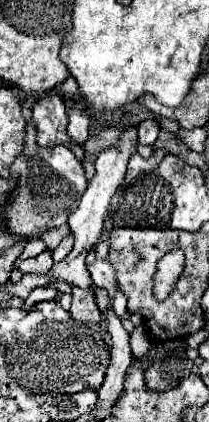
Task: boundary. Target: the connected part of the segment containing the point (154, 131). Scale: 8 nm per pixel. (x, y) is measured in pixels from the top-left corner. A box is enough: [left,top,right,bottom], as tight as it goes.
[138,121,160,145]

